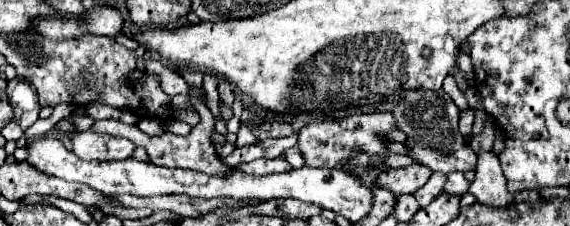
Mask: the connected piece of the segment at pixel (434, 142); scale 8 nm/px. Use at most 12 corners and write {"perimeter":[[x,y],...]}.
{"perimeter":[[442,89],[410,91],[390,109],[406,155],[466,173],[476,153]]}

